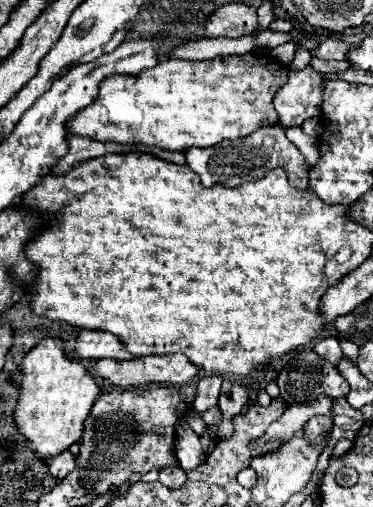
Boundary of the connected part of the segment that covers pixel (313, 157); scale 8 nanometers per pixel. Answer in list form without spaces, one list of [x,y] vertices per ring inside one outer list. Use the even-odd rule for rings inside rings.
[[[289,128],[287,130],[287,138],[301,150],[301,154],[305,156],[305,160],[309,164],[315,164],[321,158],[319,148],[317,148],[317,138],[307,136],[301,128]]]

